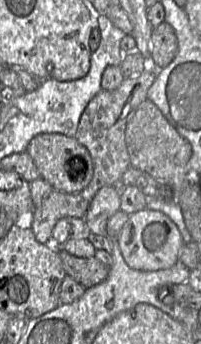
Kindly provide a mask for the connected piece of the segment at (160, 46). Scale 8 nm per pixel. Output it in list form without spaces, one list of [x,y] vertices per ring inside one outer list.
[[[165,21],[153,28],[151,34],[148,62],[154,69],[160,70],[169,65],[178,50],[178,40],[174,29]]]

